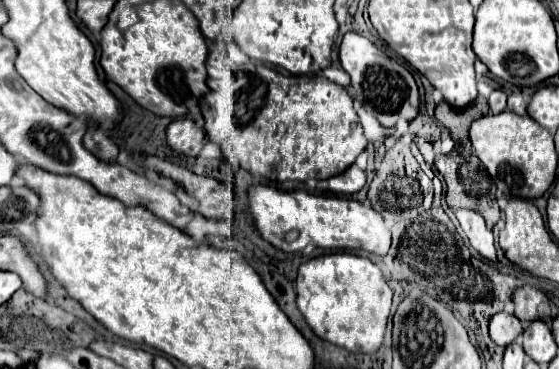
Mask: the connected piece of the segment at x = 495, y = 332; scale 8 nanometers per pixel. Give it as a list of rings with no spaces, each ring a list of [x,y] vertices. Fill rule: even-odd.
[[[496,313],[496,315],[490,317],[488,329],[490,329],[490,339],[492,339],[496,345],[506,347],[508,343],[512,343],[512,341],[520,335],[522,325],[520,325],[520,321],[518,321],[514,315],[510,315],[510,313]]]

